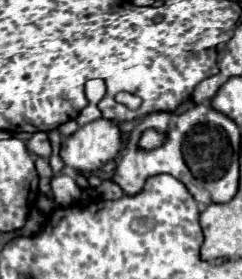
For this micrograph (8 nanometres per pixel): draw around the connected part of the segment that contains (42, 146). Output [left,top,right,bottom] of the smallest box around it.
[26,132,50,160]

